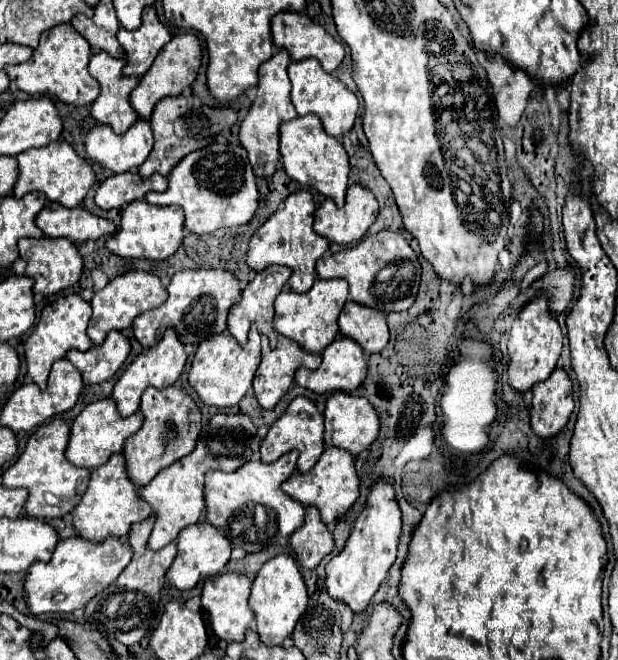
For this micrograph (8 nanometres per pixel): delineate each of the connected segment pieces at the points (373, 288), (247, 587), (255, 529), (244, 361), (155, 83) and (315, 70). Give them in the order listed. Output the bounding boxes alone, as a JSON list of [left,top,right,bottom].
[[317,231,421,313],[201,573,253,643],[205,451,305,553],[187,325,261,409],[129,33,201,119],[289,59,359,137]]

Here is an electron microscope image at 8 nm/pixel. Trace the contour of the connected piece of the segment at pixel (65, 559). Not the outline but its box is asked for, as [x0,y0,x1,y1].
[23,537,131,615]

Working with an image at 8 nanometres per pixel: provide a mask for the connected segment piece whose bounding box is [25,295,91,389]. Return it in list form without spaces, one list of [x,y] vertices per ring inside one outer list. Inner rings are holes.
[[[67,295],[67,297],[57,299],[55,303],[49,303],[47,307],[43,307],[39,323],[35,325],[35,329],[31,331],[31,335],[25,341],[27,375],[39,385],[39,389],[45,389],[51,365],[55,361],[63,359],[69,349],[87,351],[91,347],[91,341],[85,333],[89,319],[91,319],[91,305],[87,301],[83,301],[79,295]]]

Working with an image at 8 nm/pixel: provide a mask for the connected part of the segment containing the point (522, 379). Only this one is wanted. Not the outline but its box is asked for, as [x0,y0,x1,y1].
[509,291,563,391]

